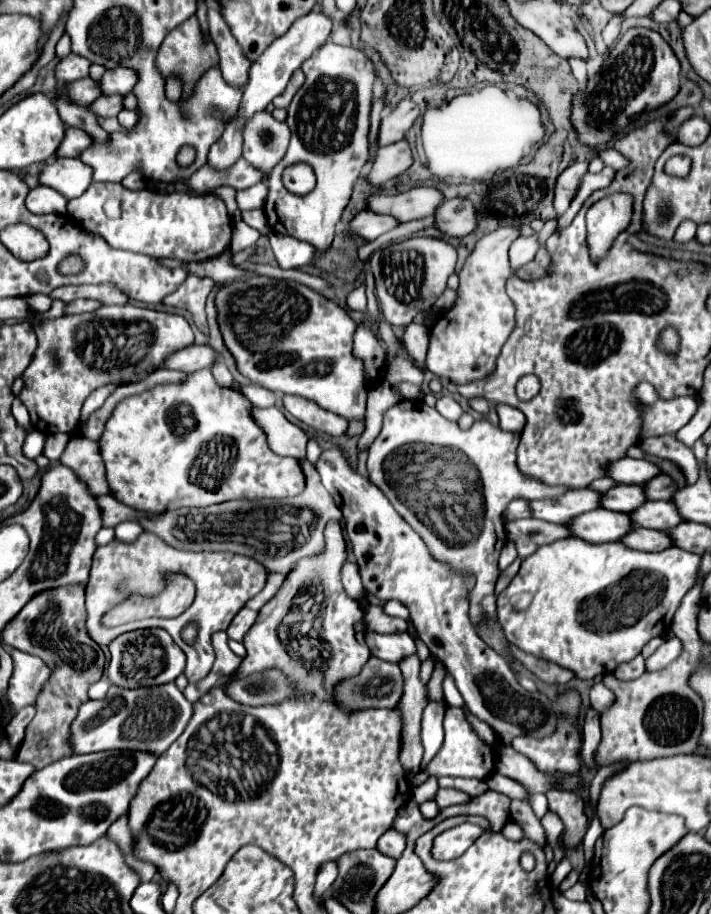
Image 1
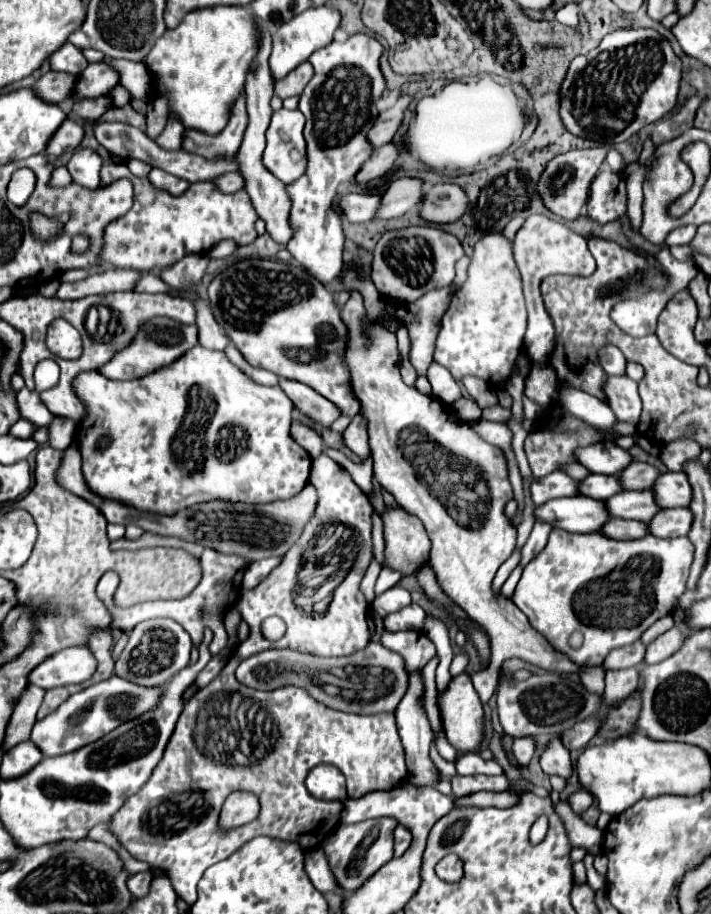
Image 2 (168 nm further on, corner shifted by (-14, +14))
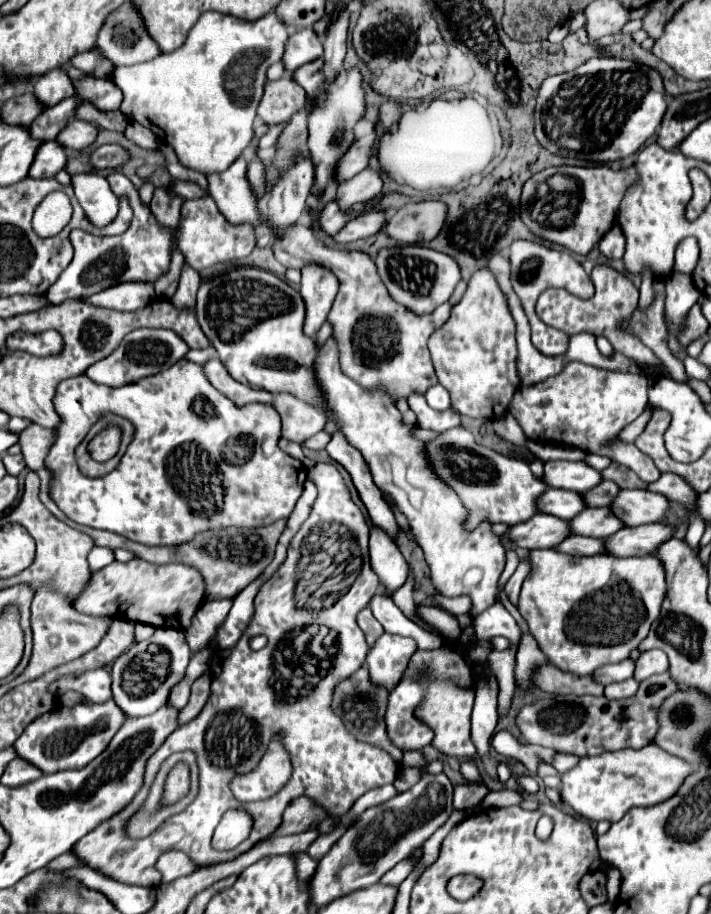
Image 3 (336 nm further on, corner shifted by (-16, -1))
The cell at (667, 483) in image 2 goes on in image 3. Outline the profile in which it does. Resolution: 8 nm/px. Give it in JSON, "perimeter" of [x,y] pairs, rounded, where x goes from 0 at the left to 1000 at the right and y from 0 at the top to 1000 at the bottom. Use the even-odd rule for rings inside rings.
{"perimeter":[[[875,536],[861,549],[864,562],[878,569],[880,575],[903,575],[917,571],[934,571],[942,558],[942,547],[934,540],[900,536]]]}

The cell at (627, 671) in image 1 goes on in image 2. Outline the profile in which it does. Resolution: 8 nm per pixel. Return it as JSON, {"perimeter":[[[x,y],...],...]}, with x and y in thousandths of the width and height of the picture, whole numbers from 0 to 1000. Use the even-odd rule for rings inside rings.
{"perimeter":[[[895,701],[889,706],[880,706],[880,708],[872,708],[872,710],[864,710],[852,717],[852,723],[850,723],[850,732],[878,732],[878,730],[895,730],[906,723],[906,714],[909,714],[909,708]]]}

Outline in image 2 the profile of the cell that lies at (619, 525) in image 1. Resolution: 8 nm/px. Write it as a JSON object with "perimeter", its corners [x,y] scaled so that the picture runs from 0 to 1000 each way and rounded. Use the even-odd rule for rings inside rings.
{"perimeter":[[[807,542],[807,544],[790,544],[790,546],[771,548],[768,553],[759,553],[759,555],[751,557],[751,566],[774,572],[776,577],[802,581],[802,583],[835,583],[858,568],[855,561],[852,561],[850,548],[835,548],[835,546],[821,544],[821,542]]]}

